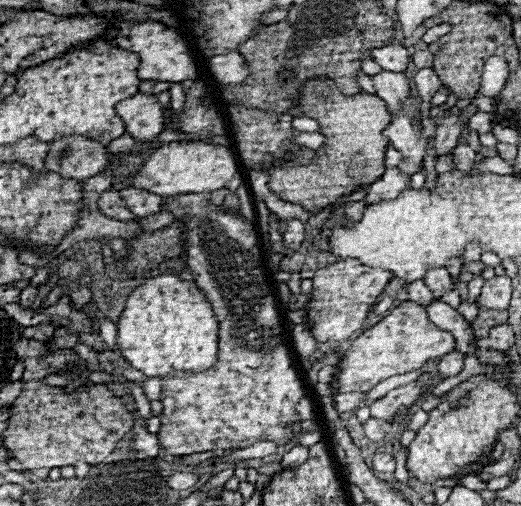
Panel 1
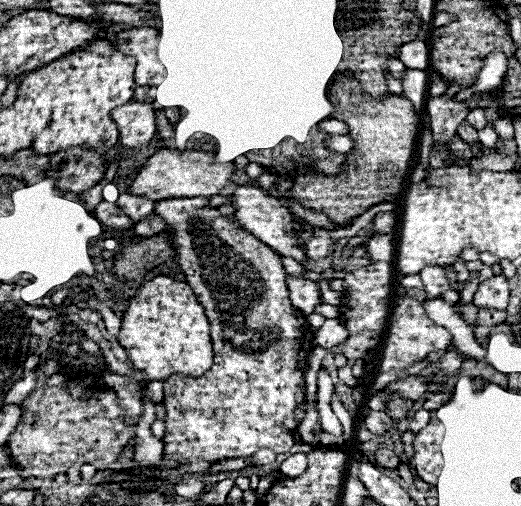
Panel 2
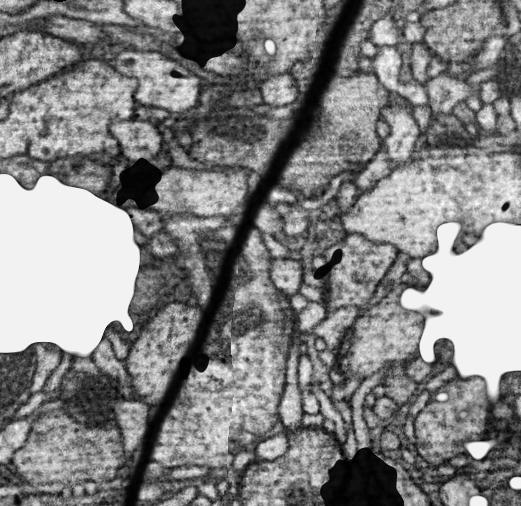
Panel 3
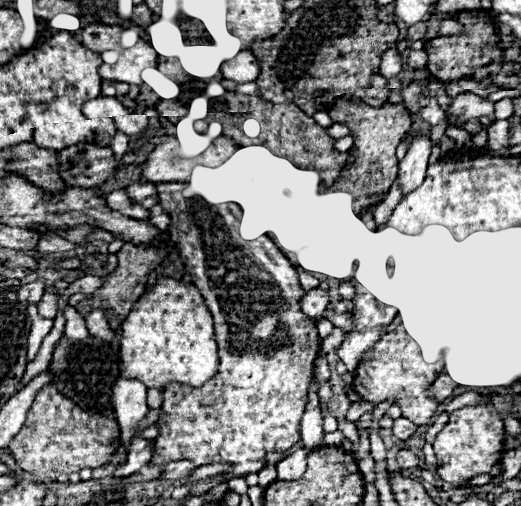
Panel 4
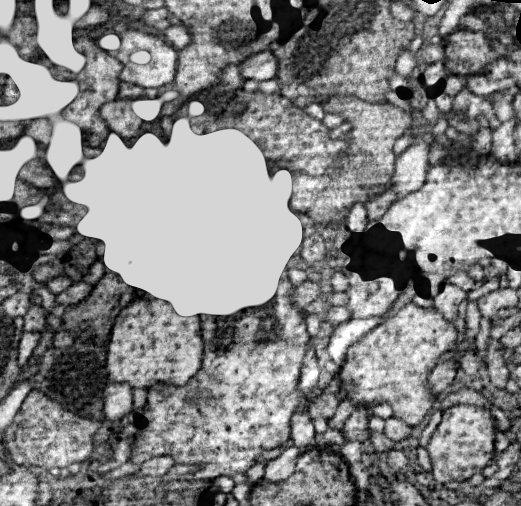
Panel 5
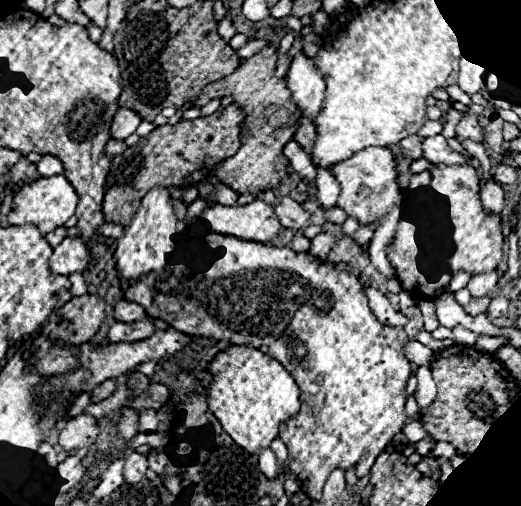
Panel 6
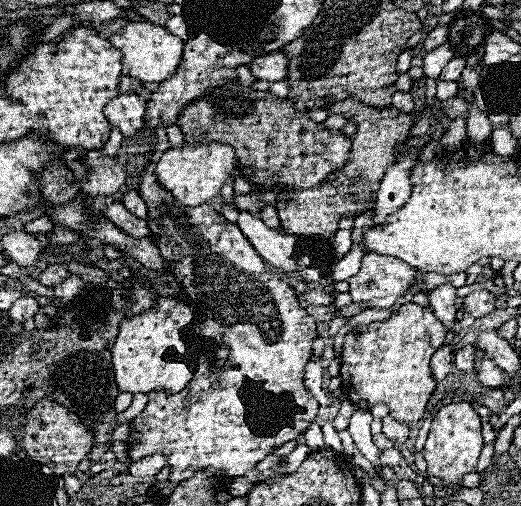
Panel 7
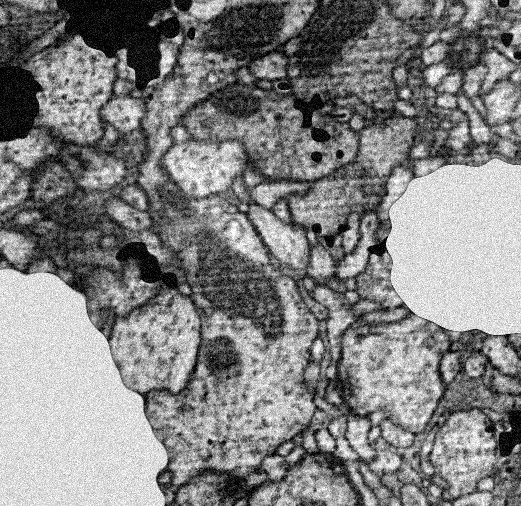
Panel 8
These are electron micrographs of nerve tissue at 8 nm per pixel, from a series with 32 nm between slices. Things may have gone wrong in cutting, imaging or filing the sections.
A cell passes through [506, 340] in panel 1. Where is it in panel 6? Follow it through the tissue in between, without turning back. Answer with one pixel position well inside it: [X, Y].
[512, 132]

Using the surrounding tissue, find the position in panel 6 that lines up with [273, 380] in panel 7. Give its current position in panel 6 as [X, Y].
[357, 338]

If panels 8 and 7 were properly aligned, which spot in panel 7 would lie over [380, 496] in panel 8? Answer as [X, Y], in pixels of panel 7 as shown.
[381, 493]

